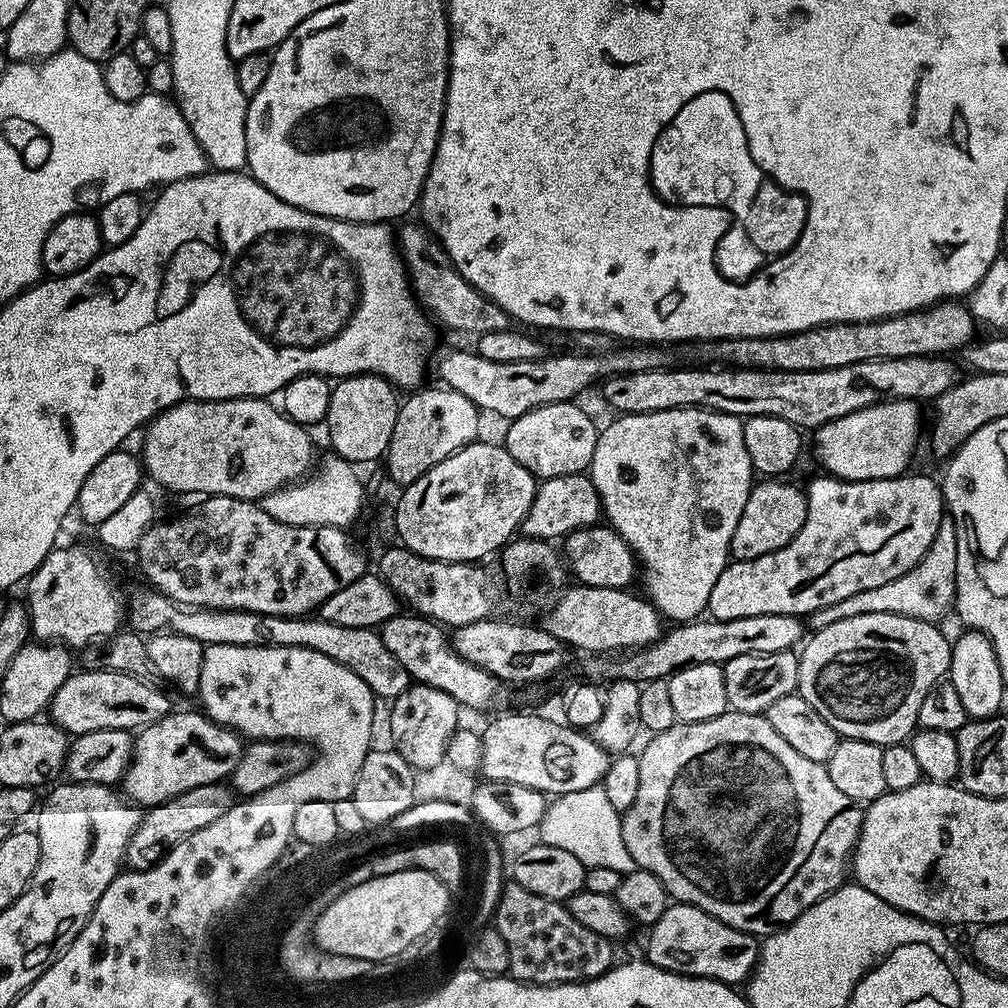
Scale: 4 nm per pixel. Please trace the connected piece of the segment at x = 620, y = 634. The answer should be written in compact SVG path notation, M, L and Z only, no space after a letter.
M569 587L559 597L561 600L557 599L549 607L542 620L542 627L554 634L554 638L558 638L564 645L572 647L573 644L574 647L588 652L584 654L620 654L625 650L645 648L647 644L660 639L662 617L659 610L647 599L639 600L632 590L622 588L575 587Z

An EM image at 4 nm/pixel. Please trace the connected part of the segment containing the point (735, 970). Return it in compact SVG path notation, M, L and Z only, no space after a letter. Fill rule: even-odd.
M669 903L668 909L662 914L662 918L658 918L658 922L651 924L647 932L648 953L646 953L646 959L648 963L658 966L662 970L670 970L683 976L701 976L702 978L717 980L723 984L740 986L747 981L749 976L753 975L755 968L752 967L758 964L760 960L757 937L748 932L734 930L730 926L726 926L726 922L706 914L706 910L702 910L693 904Z

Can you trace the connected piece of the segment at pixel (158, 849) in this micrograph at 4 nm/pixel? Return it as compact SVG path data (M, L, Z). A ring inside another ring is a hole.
M227 783L194 786L194 790L186 790L186 794L178 794L166 802L147 809L141 817L140 825L134 830L130 842L126 846L123 863L133 872L150 870L178 842L185 840L194 830L202 830L202 826L210 826L230 810L234 803L234 793Z

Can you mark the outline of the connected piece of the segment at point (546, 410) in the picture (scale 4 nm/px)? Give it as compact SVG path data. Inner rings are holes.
M579 403L547 404L541 408L530 410L507 425L508 433L502 439L502 446L517 462L522 462L526 470L530 470L540 480L558 478L575 472L587 473L594 458L594 446L598 435L598 424L595 424L582 409Z

